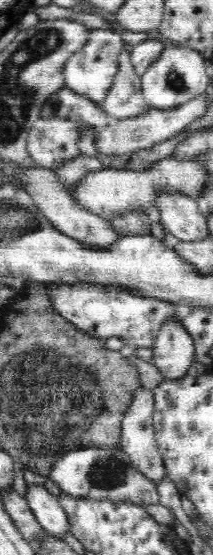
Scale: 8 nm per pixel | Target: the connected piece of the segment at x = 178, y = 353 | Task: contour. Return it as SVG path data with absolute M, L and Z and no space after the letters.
M169 319L161 325L152 347L151 362L164 375L164 379L181 379L196 361L194 341L179 319Z

